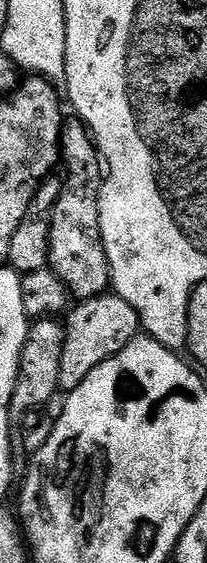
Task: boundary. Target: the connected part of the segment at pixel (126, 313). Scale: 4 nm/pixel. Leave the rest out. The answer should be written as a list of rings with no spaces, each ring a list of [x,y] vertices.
[[[108,291],[97,297],[80,300],[76,305],[79,306],[66,314],[68,317],[63,331],[59,375],[59,388],[63,391],[77,388],[98,365],[105,363],[105,359],[120,353],[141,329],[137,311],[133,311],[133,307],[125,303],[125,299],[116,297],[114,292]]]

